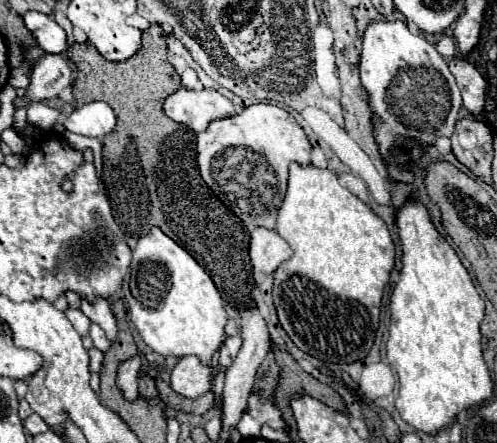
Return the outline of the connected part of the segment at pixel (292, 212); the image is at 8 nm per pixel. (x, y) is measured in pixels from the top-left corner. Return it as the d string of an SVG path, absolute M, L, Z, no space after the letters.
M291 163L287 195L277 213L277 233L293 249L293 257L283 261L273 273L273 301L285 333L301 351L321 361L353 363L365 359L379 325L383 287L387 285L395 263L395 245L385 221L357 195L347 191L333 171Z

